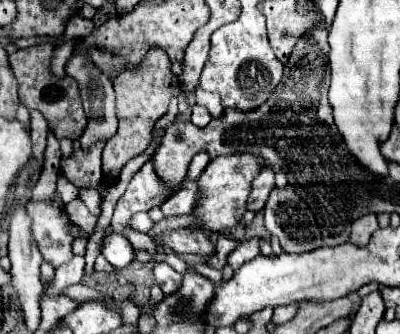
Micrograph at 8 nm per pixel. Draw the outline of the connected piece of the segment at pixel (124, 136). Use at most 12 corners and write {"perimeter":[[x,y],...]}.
{"perimeter":[[162,50],[114,78],[118,132],[102,150],[118,174],[152,140],[178,78]]}

